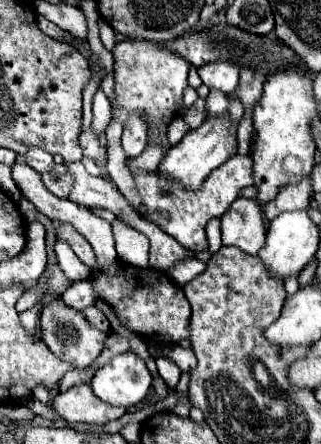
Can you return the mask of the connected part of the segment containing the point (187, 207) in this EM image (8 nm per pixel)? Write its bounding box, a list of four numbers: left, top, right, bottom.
[127,156,253,252]

